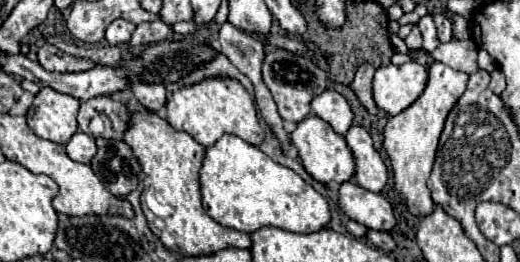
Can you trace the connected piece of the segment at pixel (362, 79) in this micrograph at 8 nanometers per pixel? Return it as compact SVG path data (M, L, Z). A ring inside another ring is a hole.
M363 63L359 65L359 69L355 71L355 79L351 83L351 89L355 91L355 95L359 97L359 101L363 103L363 107L369 111L369 113L377 113L377 105L373 101L373 95L371 95L371 81L373 81L373 75L375 75L375 67L371 63Z

